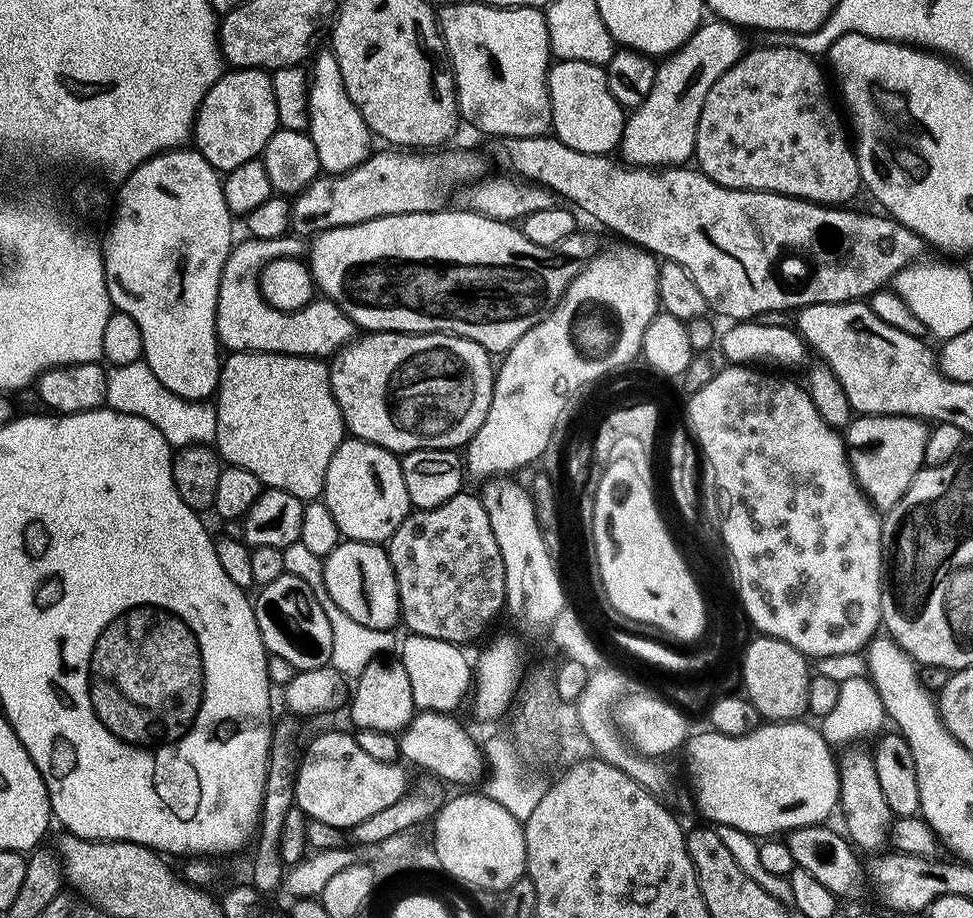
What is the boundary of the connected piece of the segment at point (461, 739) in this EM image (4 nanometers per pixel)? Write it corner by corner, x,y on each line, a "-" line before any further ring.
417,711
412,721
399,733
400,755
409,765
417,764
425,773
452,784
472,784
486,772
486,761
481,745
447,712

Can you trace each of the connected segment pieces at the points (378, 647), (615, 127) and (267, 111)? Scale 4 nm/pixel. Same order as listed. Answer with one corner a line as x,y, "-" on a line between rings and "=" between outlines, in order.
298,542
291,543
290,546
284,548
283,566
285,572
302,578
310,586
311,590
314,591
318,604
325,611
333,635
329,665
338,670
342,676
352,680
356,679
376,655
385,655
392,650
390,649
392,646
395,647
396,641
394,642
393,635
395,633
393,631
363,626
362,623
356,622
354,618
335,605
334,600
330,598
329,591
326,590
323,559
311,553
306,546
=
556,60
548,70
548,97
552,107
551,131
570,150
607,156
615,153
624,136
626,109
610,92
605,69
599,64
=
237,68
225,71
210,86
210,90
202,98
200,109
196,112
196,125
192,127
192,140
195,151
210,162
210,166
221,174
226,174
242,162
257,159
268,145
268,139
278,131
278,106
274,106
274,86
271,75
262,68

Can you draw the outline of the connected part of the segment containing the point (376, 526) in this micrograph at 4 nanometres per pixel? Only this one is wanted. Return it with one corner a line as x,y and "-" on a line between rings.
345,438
330,458
322,503
334,514
341,537
367,544
388,541
410,511
400,456
365,440

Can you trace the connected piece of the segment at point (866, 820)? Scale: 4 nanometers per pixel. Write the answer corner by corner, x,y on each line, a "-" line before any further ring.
856,746
838,760
840,769
840,803
839,811
844,811
844,828
849,841
861,853
876,854
890,840
892,821
894,819
890,806
886,806
886,798
882,795
882,786
878,786
878,772
874,770
872,752

